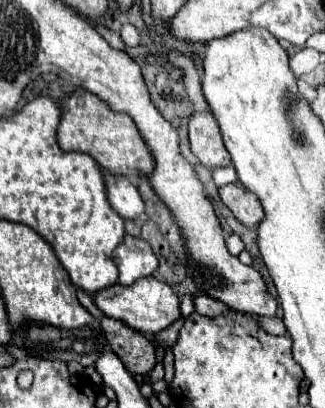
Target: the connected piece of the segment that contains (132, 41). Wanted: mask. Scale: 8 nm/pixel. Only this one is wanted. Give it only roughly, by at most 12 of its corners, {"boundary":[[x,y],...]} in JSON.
{"boundary":[[123,24],[121,38],[127,46],[139,46],[141,36],[133,24]]}

